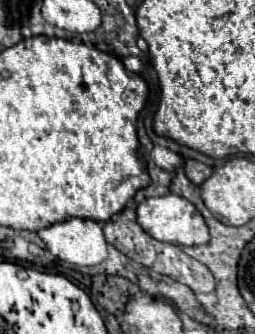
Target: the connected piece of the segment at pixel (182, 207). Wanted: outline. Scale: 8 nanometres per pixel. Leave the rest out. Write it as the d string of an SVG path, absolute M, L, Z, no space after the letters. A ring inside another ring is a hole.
M166 194L158 198L146 198L138 204L138 224L150 236L160 242L170 242L176 246L200 246L210 242L210 230L202 218L202 214L194 208L190 200L178 194Z

